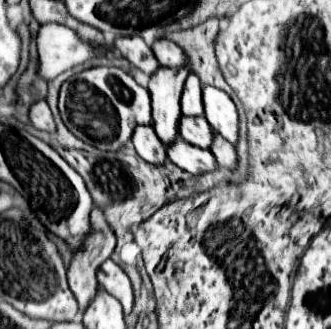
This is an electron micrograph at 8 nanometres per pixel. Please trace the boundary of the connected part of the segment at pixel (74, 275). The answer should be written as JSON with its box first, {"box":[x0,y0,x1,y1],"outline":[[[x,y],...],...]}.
{"box":[67,209,115,313],"outline":[[[101,209],[91,211],[91,233],[81,249],[81,253],[73,255],[71,267],[67,271],[69,287],[79,303],[79,313],[85,313],[85,307],[95,299],[97,295],[97,279],[95,271],[97,267],[111,257],[115,249],[115,233],[103,219]]]}

